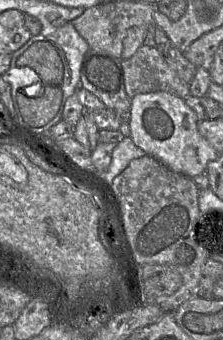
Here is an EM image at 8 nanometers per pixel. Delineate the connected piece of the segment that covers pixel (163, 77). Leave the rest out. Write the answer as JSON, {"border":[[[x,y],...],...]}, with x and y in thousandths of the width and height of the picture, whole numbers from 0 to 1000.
{"border":[[[641,129],[574,174],[547,174],[556,247],[570,279],[596,288],[614,276],[740,268],[821,291],[852,279],[852,247],[821,238],[758,194],[695,135]]]}

